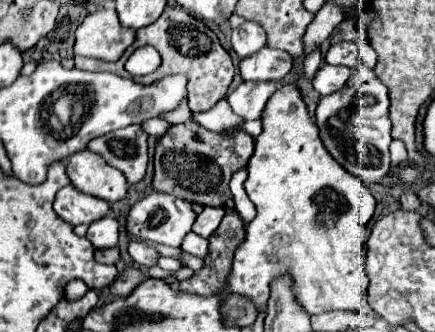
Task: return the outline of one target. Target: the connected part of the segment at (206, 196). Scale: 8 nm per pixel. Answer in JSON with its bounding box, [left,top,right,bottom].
[153,121,253,207]

